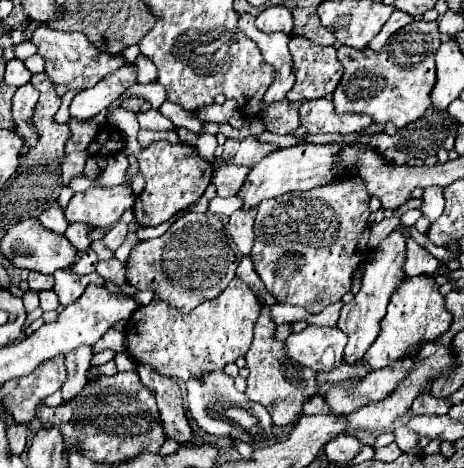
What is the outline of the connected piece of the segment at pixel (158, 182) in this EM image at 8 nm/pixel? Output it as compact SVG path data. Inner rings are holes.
M117 107L111 115L109 121L117 127L123 129L123 137L125 137L125 155L133 155L139 161L139 169L141 175L145 177L145 189L141 195L137 195L133 213L135 219L141 227L157 227L165 221L169 221L175 213L189 209L193 203L197 203L197 199L203 195L203 191L207 189L207 185L211 183L213 177L213 165L203 161L197 153L195 147L191 145L173 145L169 141L155 141L149 147L141 147L141 143L137 141L137 133L139 133L139 125L133 113Z

